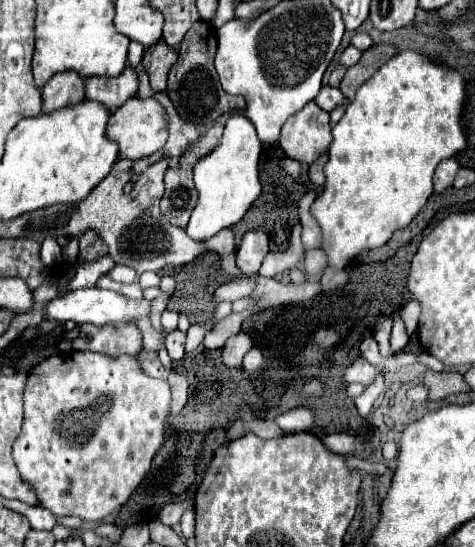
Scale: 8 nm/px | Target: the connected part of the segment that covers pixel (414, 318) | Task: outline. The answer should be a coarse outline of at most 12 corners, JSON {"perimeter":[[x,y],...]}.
{"perimeter":[[411,301],[401,309],[409,335],[417,329],[421,303]]}

